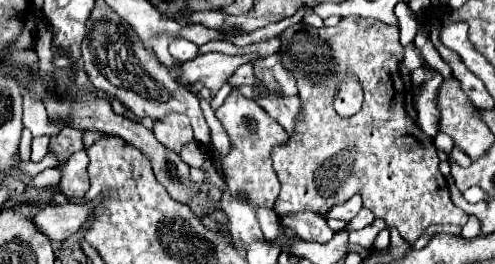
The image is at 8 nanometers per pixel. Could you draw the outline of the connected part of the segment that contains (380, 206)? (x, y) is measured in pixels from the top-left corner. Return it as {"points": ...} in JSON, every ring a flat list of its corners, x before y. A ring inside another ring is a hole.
{"points":[[343,17,337,27,321,27,311,29,303,25,303,31,317,37,319,43,325,41,325,49,301,49,301,23,289,27,281,33,281,55,285,67,295,67,295,79,301,99,301,111,297,115,297,125,289,137,289,141,281,147,273,147,271,159,273,169,281,181,281,191,275,201,275,213,287,215,293,211,313,211,325,213,333,205,345,203,351,195,359,193,363,207,371,209,375,217,387,221,387,227,397,227,401,237,413,243,429,225,465,225,467,213,457,209,449,197,449,187,443,175,439,173,439,157,435,151,435,143,427,137,417,123,413,123,403,109,403,81,399,77,399,59,403,59,403,45,399,43,399,29,391,29,377,19,365,17],[353,71,363,85,365,101,359,113,349,119,337,117,333,109,333,85,339,81,341,73]]}

